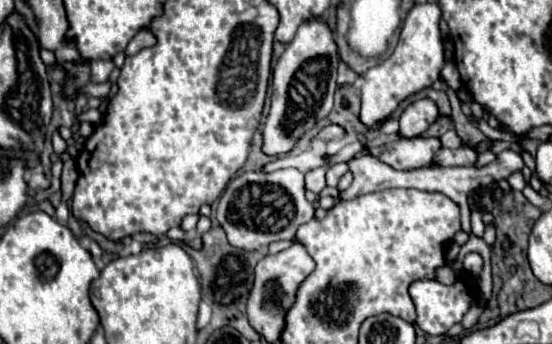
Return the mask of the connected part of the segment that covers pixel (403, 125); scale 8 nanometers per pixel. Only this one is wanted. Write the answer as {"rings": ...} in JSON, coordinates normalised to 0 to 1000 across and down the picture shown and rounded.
{"rings":[[[783,288],[746,294],[725,334],[725,392],[754,398],[793,346],[793,311]]]}

